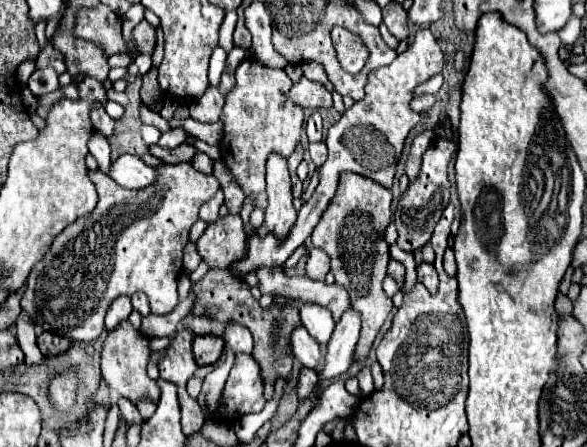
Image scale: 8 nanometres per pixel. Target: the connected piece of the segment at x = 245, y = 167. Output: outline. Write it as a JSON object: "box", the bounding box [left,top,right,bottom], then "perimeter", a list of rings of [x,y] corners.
{"box":[221,57,303,207],"perimeter":[[[247,57],[235,71],[237,85],[227,95],[225,107],[221,111],[223,139],[221,139],[221,159],[225,161],[235,183],[242,188],[246,197],[254,198],[255,207],[267,207],[266,162],[271,153],[289,157],[301,137],[303,129],[303,109],[295,105],[287,93],[291,89],[291,79],[283,69],[271,69],[261,65],[255,57]]]}

